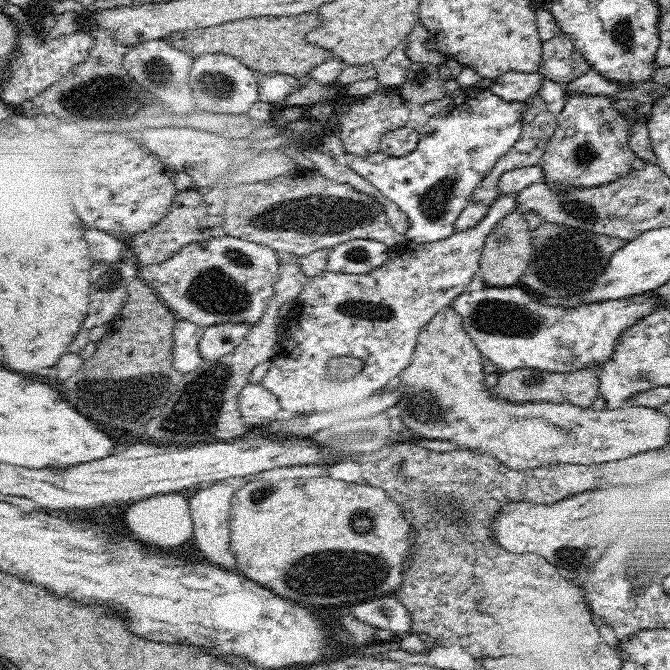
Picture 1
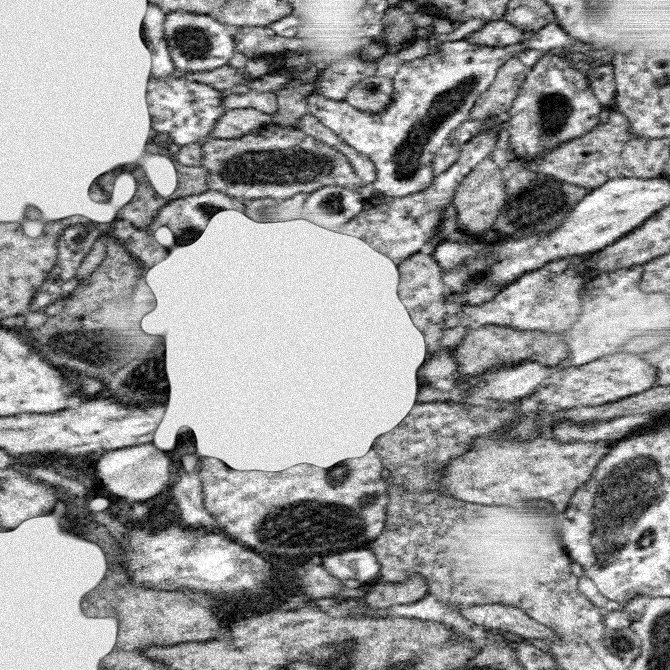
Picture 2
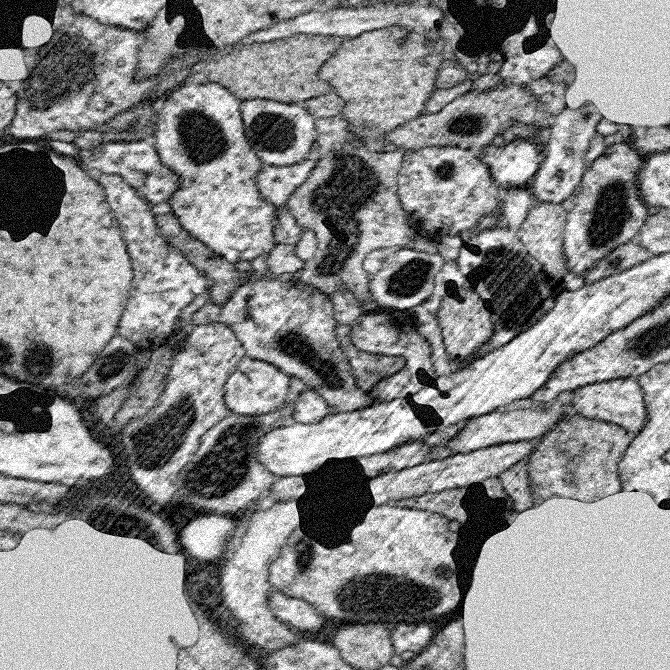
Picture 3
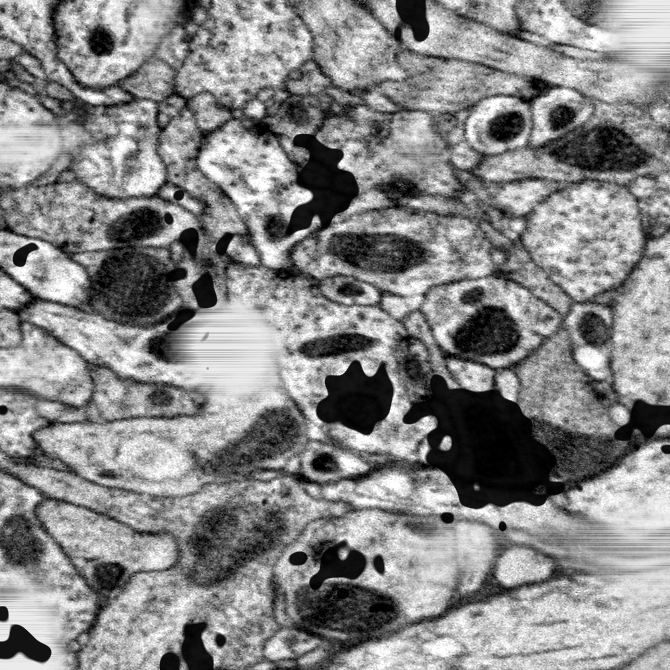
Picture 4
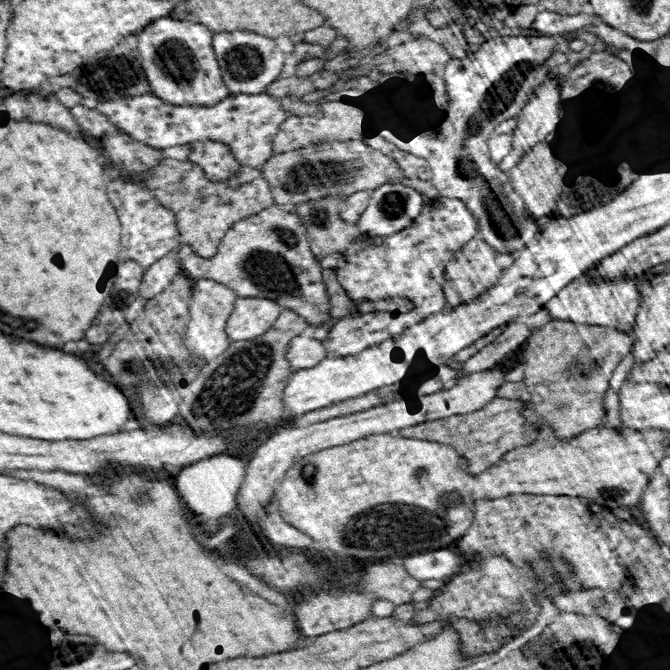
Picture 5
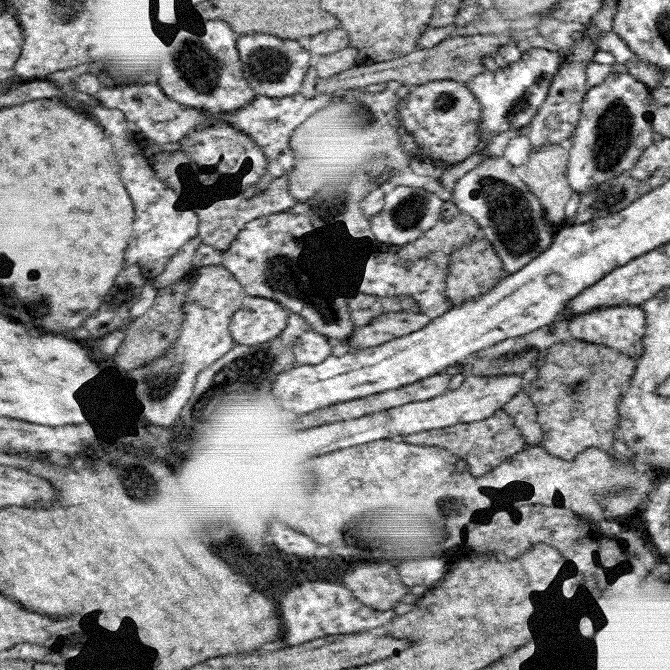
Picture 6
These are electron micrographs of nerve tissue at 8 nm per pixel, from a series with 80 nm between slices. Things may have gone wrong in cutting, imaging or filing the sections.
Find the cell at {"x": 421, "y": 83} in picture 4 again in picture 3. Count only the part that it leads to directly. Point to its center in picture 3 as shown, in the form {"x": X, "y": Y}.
{"x": 287, "y": 72}

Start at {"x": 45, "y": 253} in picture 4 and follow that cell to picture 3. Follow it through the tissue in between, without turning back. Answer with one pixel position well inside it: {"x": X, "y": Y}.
{"x": 580, "y": 319}

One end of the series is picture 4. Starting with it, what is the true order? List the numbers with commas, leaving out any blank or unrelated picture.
4, 1, 2, 5, 6, 3

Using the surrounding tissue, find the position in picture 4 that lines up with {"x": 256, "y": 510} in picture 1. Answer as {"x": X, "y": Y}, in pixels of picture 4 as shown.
{"x": 430, "y": 551}

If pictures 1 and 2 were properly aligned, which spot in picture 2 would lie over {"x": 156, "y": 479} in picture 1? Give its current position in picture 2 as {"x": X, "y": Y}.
{"x": 130, "y": 431}

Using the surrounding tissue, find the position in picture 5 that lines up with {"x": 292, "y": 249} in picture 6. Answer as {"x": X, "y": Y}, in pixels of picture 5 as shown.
{"x": 281, "y": 249}

